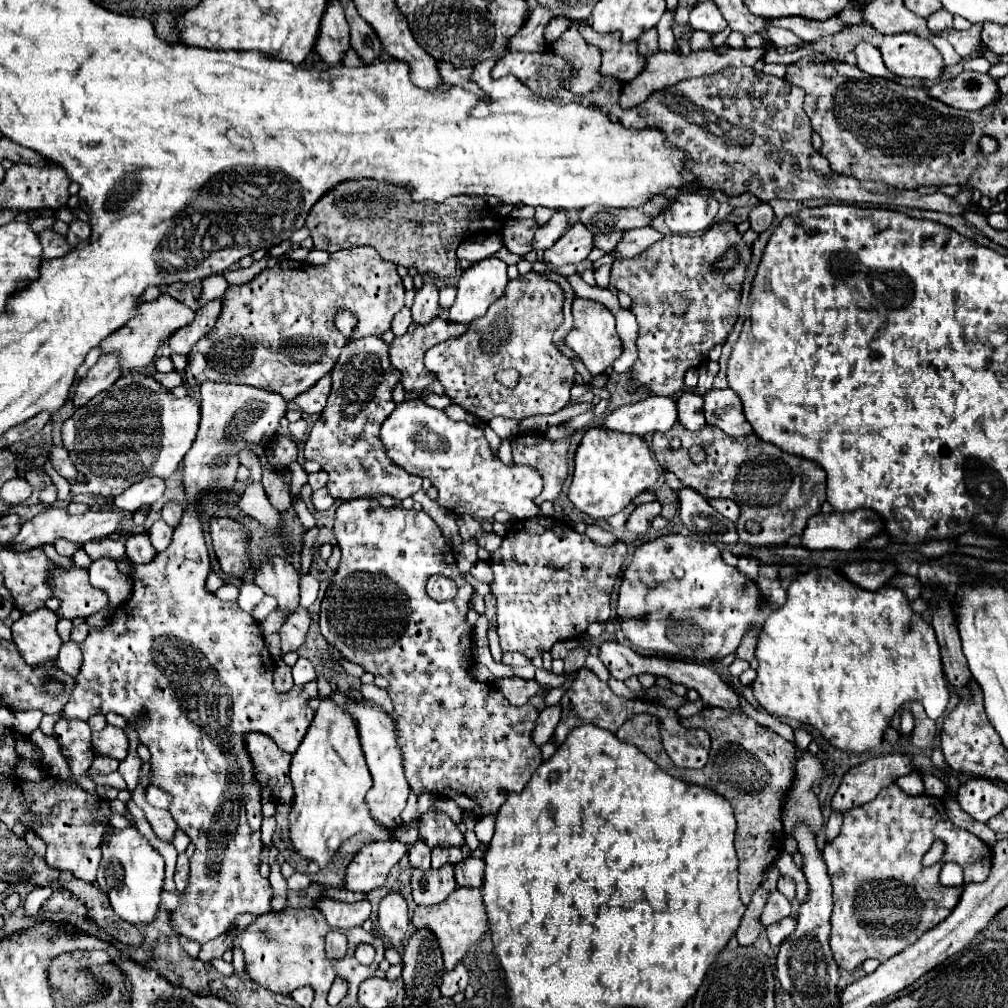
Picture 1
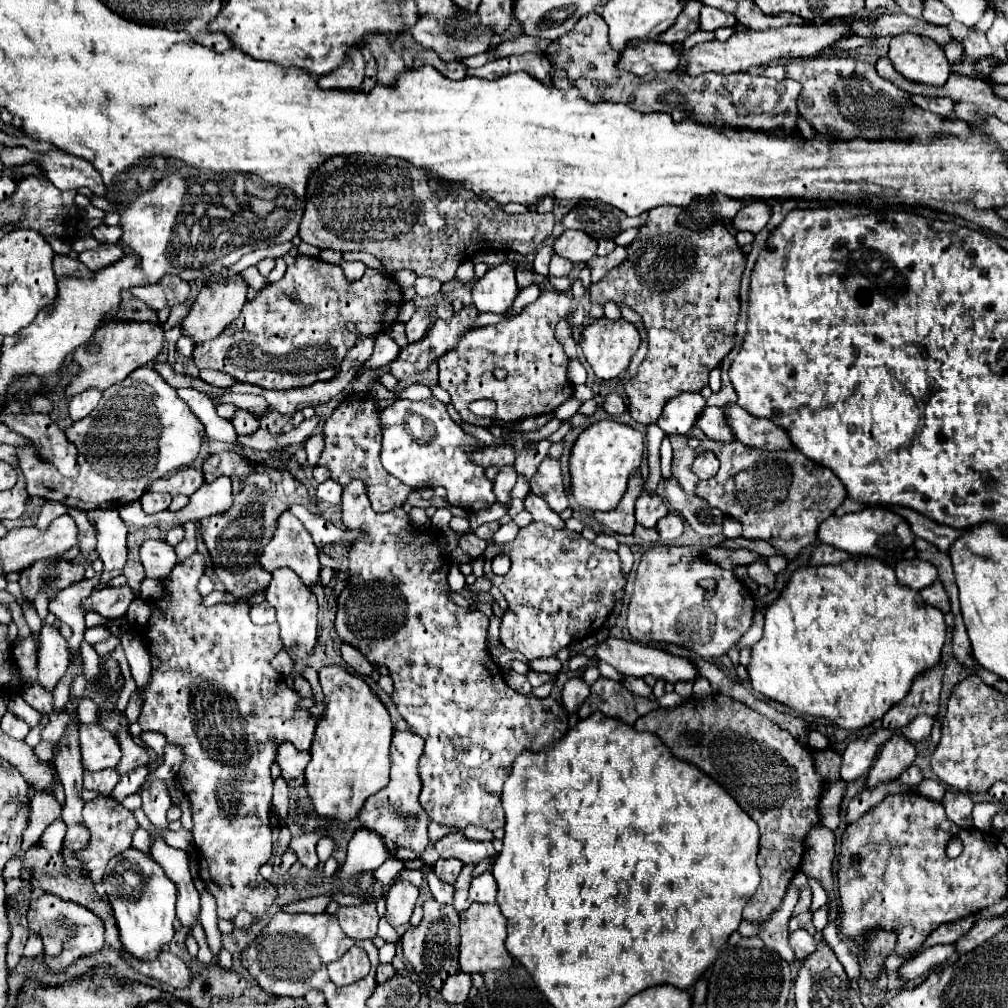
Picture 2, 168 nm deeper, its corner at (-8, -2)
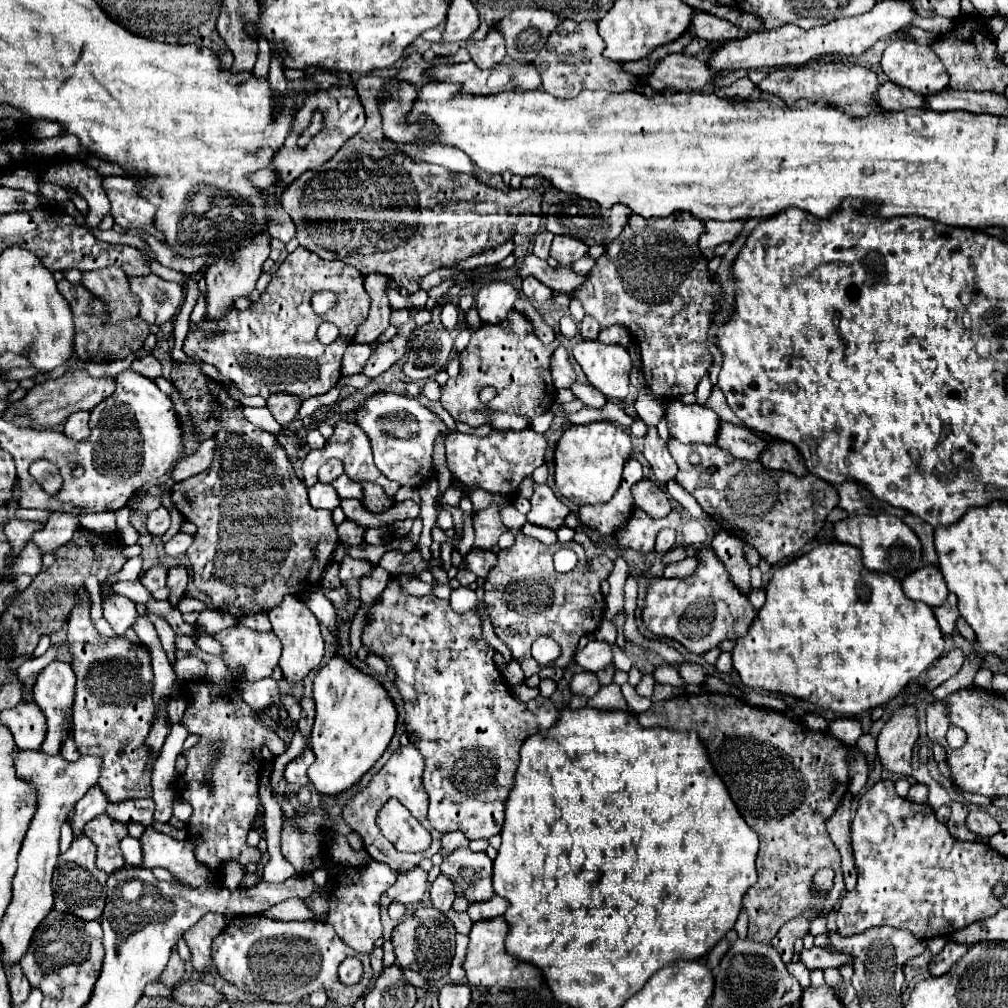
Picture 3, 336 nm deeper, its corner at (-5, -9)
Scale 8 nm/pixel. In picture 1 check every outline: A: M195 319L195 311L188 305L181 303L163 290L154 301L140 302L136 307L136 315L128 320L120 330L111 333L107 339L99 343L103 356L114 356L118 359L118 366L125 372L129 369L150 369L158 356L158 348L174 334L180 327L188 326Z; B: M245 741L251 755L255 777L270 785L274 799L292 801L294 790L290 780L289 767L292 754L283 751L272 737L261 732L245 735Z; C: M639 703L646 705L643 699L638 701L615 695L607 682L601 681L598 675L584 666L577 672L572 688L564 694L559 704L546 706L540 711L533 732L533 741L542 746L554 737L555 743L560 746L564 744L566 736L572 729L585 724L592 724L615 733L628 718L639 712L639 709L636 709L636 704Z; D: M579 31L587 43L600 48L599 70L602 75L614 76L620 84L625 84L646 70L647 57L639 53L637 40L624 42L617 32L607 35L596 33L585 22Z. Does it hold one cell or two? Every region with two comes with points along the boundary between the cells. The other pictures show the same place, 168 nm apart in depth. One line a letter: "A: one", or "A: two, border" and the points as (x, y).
A: one
B: one
C: two, border (558, 704), (562, 707), (562, 713), (555, 726), (553, 736)
D: one

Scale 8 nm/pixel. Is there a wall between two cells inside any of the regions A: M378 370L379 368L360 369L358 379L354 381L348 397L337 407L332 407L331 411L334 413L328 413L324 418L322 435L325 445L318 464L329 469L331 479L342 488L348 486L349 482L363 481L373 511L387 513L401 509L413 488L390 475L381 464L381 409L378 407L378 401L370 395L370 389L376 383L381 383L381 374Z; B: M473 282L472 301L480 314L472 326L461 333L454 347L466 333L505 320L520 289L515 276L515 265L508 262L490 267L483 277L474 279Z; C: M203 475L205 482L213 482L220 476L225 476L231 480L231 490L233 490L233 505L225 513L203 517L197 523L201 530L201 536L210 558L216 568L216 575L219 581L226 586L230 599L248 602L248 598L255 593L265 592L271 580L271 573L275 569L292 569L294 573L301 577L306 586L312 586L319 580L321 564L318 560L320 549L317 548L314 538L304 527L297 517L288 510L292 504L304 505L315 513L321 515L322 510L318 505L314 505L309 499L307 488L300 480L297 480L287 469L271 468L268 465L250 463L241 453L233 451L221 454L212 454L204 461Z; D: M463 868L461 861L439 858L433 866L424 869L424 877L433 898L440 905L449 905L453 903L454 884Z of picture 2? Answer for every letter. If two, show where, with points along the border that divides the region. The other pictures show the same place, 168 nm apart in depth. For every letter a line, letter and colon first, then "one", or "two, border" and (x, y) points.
A: one
B: two, border (507, 310), (499, 313), (480, 312)
C: two, border (287, 510), (284, 510), (277, 517), (271, 538), (256, 555), (258, 564), (270, 574)
D: two, border (433, 866), (435, 874), (452, 886)

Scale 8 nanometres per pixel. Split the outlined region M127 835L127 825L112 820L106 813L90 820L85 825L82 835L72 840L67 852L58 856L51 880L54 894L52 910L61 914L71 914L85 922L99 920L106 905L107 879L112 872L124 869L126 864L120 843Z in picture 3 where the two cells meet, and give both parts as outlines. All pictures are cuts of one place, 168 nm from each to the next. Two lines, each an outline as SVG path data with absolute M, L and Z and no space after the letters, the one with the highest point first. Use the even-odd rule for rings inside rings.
M106 813L90 820L83 833L97 845L96 866L111 875L112 872L124 869L126 862L120 849L121 839L128 835L124 822L112 820Z
M82 833L72 840L71 847L58 856L51 885L54 894L52 910L61 914L71 914L81 921L97 921L102 917L107 898L109 874L96 866L97 845Z

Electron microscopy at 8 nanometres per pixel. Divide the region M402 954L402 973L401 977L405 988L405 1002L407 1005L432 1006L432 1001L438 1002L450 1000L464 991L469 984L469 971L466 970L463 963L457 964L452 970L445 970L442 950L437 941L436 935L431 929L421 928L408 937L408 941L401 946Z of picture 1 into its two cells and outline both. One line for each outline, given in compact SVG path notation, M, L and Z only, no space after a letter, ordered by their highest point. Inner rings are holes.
M421 928L408 937L408 941L401 946L402 973L405 988L405 1002L407 1005L432 1006L432 1001L442 1001L440 985L445 970L442 950L436 935L431 929Z
M463 963L457 964L457 967L452 970L444 970L441 979L440 994L442 1000L450 1000L459 993L464 991L469 984L469 971L466 970Z

